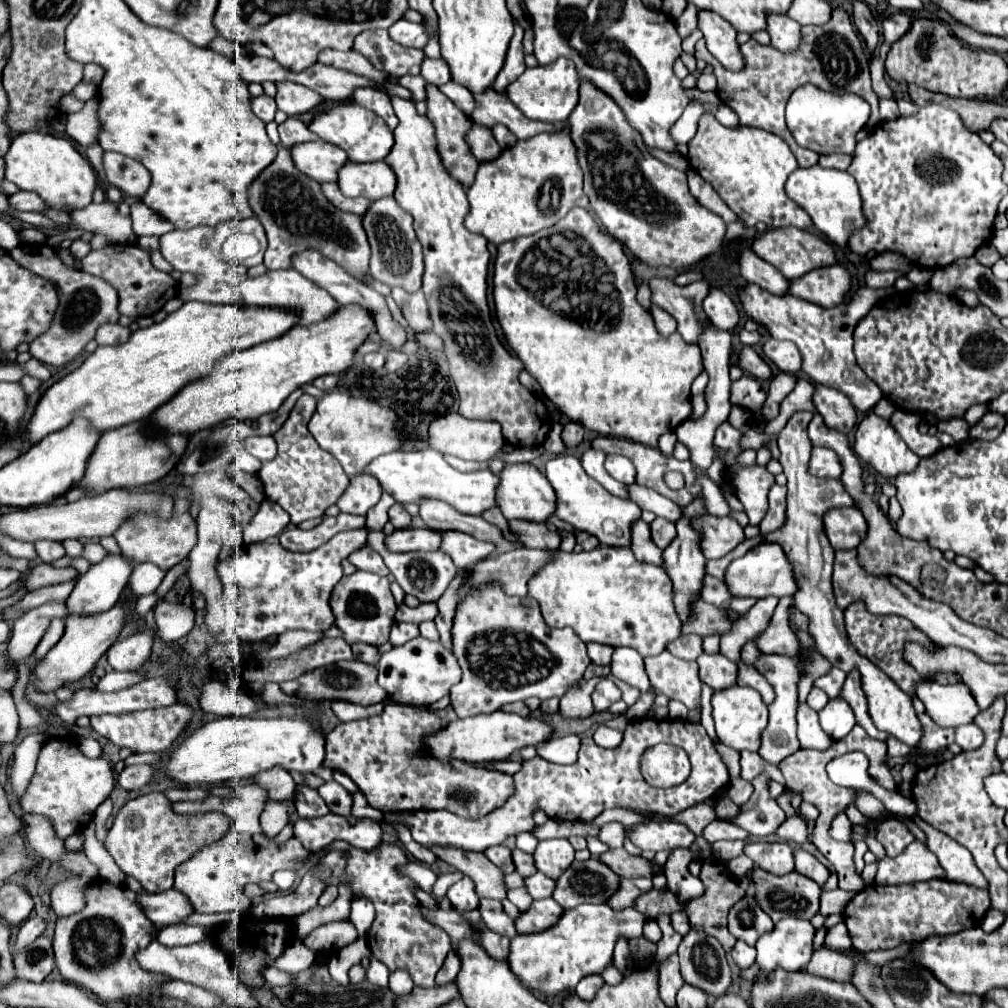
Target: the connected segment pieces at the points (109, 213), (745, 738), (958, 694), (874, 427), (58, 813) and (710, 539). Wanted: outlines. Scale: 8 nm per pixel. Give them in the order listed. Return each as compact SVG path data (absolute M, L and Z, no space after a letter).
M110 201L90 203L82 211L74 211L70 217L76 223L76 227L90 231L90 233L106 235L116 243L134 243L136 241L136 235L130 229L130 217L122 217L114 209L114 203L110 203Z
M728 687L728 691L714 691L712 695L712 717L716 723L716 735L718 739L736 749L736 751L758 751L760 747L760 735L766 729L768 723L768 709L762 703L758 691L752 687Z
M920 683L916 687L918 699L926 705L926 711L940 727L956 727L972 723L980 713L980 707L974 703L970 689L966 685L938 685L938 683Z
M870 413L870 415L862 415L862 421L857 424L855 432L855 443L853 450L864 461L868 463L870 467L876 469L878 475L886 477L886 479L894 479L902 473L912 473L918 463L920 463L920 457L914 455L906 443L902 443L900 435L894 431L894 427L890 427L890 423L886 419L880 419L878 415Z
M48 739L40 749L34 777L26 787L26 793L20 797L20 807L24 813L48 817L54 833L60 839L66 839L82 831L92 821L94 809L112 793L112 789L114 775L110 763L104 757L90 759L74 741Z
M712 517L696 519L694 527L702 531L702 551L710 559L720 559L744 541L744 529L738 521L730 517Z

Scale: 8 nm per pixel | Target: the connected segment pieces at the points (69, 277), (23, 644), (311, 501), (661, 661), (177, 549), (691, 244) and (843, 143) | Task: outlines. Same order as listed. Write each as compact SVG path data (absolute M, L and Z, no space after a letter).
M19 245L16 249L12 249L10 255L22 267L26 267L30 263L28 271L48 279L52 285L58 287L60 307L54 315L52 327L44 335L36 337L30 343L30 353L32 353L34 359L38 359L46 365L54 365L54 367L66 365L68 361L72 361L86 347L86 343L90 339L94 339L94 333L100 325L118 321L120 313L118 313L118 293L116 293L116 289L110 283L106 283L102 277L94 277L90 273L66 267L58 259L56 251L50 245L36 245L36 249L33 251L30 247L30 257L28 257L28 253L24 253L22 245Z
M64 601L46 603L42 607L30 609L14 621L14 629L12 629L12 637L8 641L8 653L6 653L6 659L10 665L16 665L24 657L32 655L34 647L42 639L42 635L48 627L50 619L54 617L54 613L60 613L60 617L66 615Z
M302 395L296 401L288 421L280 427L280 431L274 433L274 439L278 443L278 455L274 457L274 461L268 461L266 465L262 463L262 469L258 471L266 497L280 503L290 513L294 525L306 519L320 517L330 505L336 503L336 499L342 495L350 481L348 475L342 471L342 465L334 459L334 455L324 451L306 427L316 405L318 397L312 395Z
M664 649L660 657L646 657L646 673L656 693L678 699L688 709L700 707L700 679L696 661L682 661Z
M181 485L169 486L165 490L158 490L161 493L170 493L176 501L176 509L174 509L174 517L170 521L162 521L154 515L136 515L134 519L128 519L116 533L114 539L118 541L122 553L126 553L126 557L130 557L132 561L150 561L154 565L158 565L160 569L168 571L174 565L178 565L180 560L185 559L191 549L197 542L196 521L190 516L188 511L188 499L190 499L190 491Z
M582 81L580 103L572 111L568 123L572 141L578 147L578 161L584 171L584 191L590 199L590 207L598 215L606 231L620 243L624 243L634 257L640 257L650 267L680 269L692 267L704 257L722 249L726 235L724 219L718 213L706 209L694 195L690 195L684 171L664 165L644 149L640 133L626 123L622 109L608 95L604 95L592 83Z
M814 85L798 87L786 105L786 125L792 131L794 139L802 147L812 149L820 155L830 155L830 153L852 155L856 147L854 137L868 121L868 115L870 115L870 105L862 97L852 93L844 95L826 93Z

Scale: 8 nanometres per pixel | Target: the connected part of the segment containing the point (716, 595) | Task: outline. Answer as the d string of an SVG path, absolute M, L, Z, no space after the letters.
M706 573L706 579L702 579L702 599L712 605L726 605L730 599L730 591L726 591L726 585L718 581L716 577Z

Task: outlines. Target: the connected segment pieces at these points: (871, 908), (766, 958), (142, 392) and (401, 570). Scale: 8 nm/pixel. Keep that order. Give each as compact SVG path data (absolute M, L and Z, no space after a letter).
M930 879L901 885L864 887L844 909L844 921L858 951L894 949L900 943L922 941L930 935L950 935L966 927L978 927L990 909L990 893L966 883Z
M780 919L774 929L762 935L756 943L758 965L764 973L782 967L786 971L800 971L806 967L814 945L814 925L806 919Z
M188 301L188 303L184 303L178 311L170 313L164 321L154 323L152 327L146 327L146 329L136 329L136 331L130 335L130 339L128 339L126 343L120 343L120 345L100 345L94 353L90 353L90 355L86 357L86 361L84 361L78 369L74 369L72 373L68 373L66 377L62 377L60 381L56 381L50 389L46 389L46 393L40 397L40 401L38 401L34 413L32 413L32 419L30 419L28 425L26 425L26 437L28 437L30 443L38 443L38 441L44 439L48 433L54 433L54 431L60 431L60 429L68 427L68 425L70 425L74 419L78 419L78 417L86 419L86 421L90 423L90 427L92 427L94 431L98 431L98 433L112 431L112 429L118 429L118 427L136 423L136 421L144 421L154 409L158 409L162 403L166 403L168 399L172 399L172 397L174 397L174 391L180 391L180 387L184 387L186 383L190 383L190 381L194 381L194 379L206 377L206 375L212 371L214 361L220 359L222 355L226 355L226 353L230 353L230 351L238 351L238 349L250 349L250 347L254 347L254 345L258 345L258 343L264 343L264 341L268 341L268 339L274 339L274 337L286 333L286 331L292 329L294 325L296 325L296 315L294 315L294 313L290 315L290 311L284 311L284 309L250 307L250 305L244 307L244 309L240 309L238 305L210 305L210 303L202 303L202 301Z
M386 549L380 553L384 563L390 567L390 573L394 575L396 583L404 589L406 595L414 595L418 601L428 603L440 599L448 583L454 579L458 569L454 567L454 561L450 555L442 551L412 551L412 553L388 553Z

